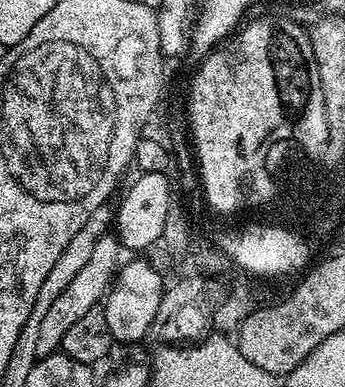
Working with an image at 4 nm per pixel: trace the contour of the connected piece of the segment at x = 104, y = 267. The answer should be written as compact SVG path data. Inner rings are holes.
M109 233L98 237L98 245L94 245L94 253L90 253L90 261L86 261L86 265L74 276L74 281L70 281L70 285L66 285L66 289L58 297L58 301L54 301L54 305L50 305L50 313L46 313L46 317L42 321L37 349L40 357L53 354L59 348L62 337L66 337L70 328L88 310L98 306L107 295L108 288L111 287L116 272L120 270L125 255L125 249L116 234Z

